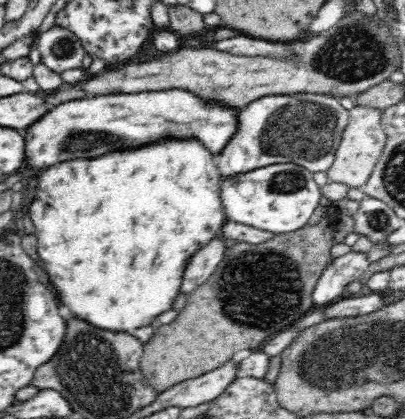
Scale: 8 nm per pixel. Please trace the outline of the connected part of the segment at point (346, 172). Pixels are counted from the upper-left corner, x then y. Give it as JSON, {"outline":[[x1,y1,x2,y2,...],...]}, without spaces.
{"outline":[[357,104,348,111,349,124,343,132,335,163,326,176,330,182,346,184,351,188,361,188,368,181,382,155,387,142,387,131,383,127,383,111,381,109]]}

